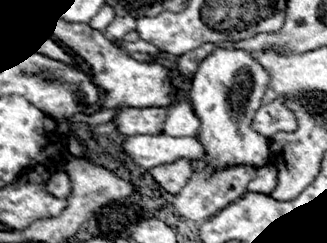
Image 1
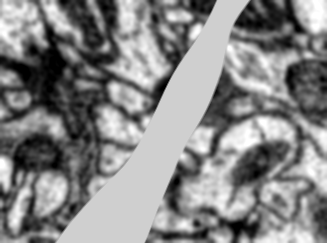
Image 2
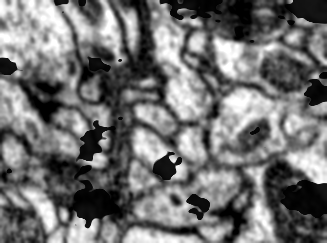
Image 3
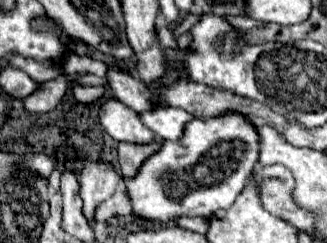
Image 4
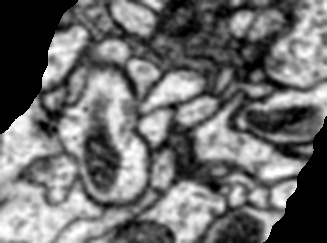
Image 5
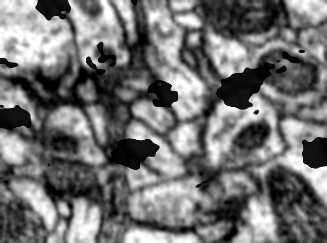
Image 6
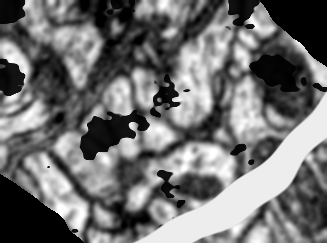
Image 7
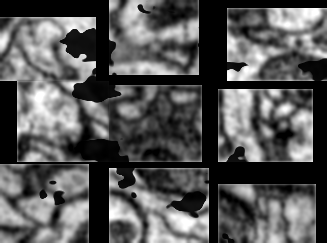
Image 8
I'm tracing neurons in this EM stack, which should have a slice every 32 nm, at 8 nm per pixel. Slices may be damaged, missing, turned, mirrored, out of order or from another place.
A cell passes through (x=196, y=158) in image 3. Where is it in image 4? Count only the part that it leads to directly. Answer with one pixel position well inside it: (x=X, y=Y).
(x=169, y=123)

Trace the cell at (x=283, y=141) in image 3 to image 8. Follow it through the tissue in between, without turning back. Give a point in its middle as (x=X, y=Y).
(x=183, y=6)

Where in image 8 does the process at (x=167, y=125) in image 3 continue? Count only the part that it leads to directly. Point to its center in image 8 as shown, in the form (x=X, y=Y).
(x=12, y=185)

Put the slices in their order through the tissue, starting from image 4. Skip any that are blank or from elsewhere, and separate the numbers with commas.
4, 8, 5, 2, 1, 7, 6, 3

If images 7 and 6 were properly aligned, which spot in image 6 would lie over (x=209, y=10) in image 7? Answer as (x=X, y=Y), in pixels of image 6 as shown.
(x=135, y=11)

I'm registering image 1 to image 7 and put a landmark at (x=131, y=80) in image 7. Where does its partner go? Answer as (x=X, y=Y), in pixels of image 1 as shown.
(x=138, y=135)

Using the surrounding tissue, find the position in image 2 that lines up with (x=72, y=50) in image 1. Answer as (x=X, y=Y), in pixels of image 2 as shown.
(x=115, y=0)

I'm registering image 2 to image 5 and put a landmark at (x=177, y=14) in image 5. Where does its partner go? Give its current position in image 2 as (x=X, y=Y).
(x=34, y=153)

